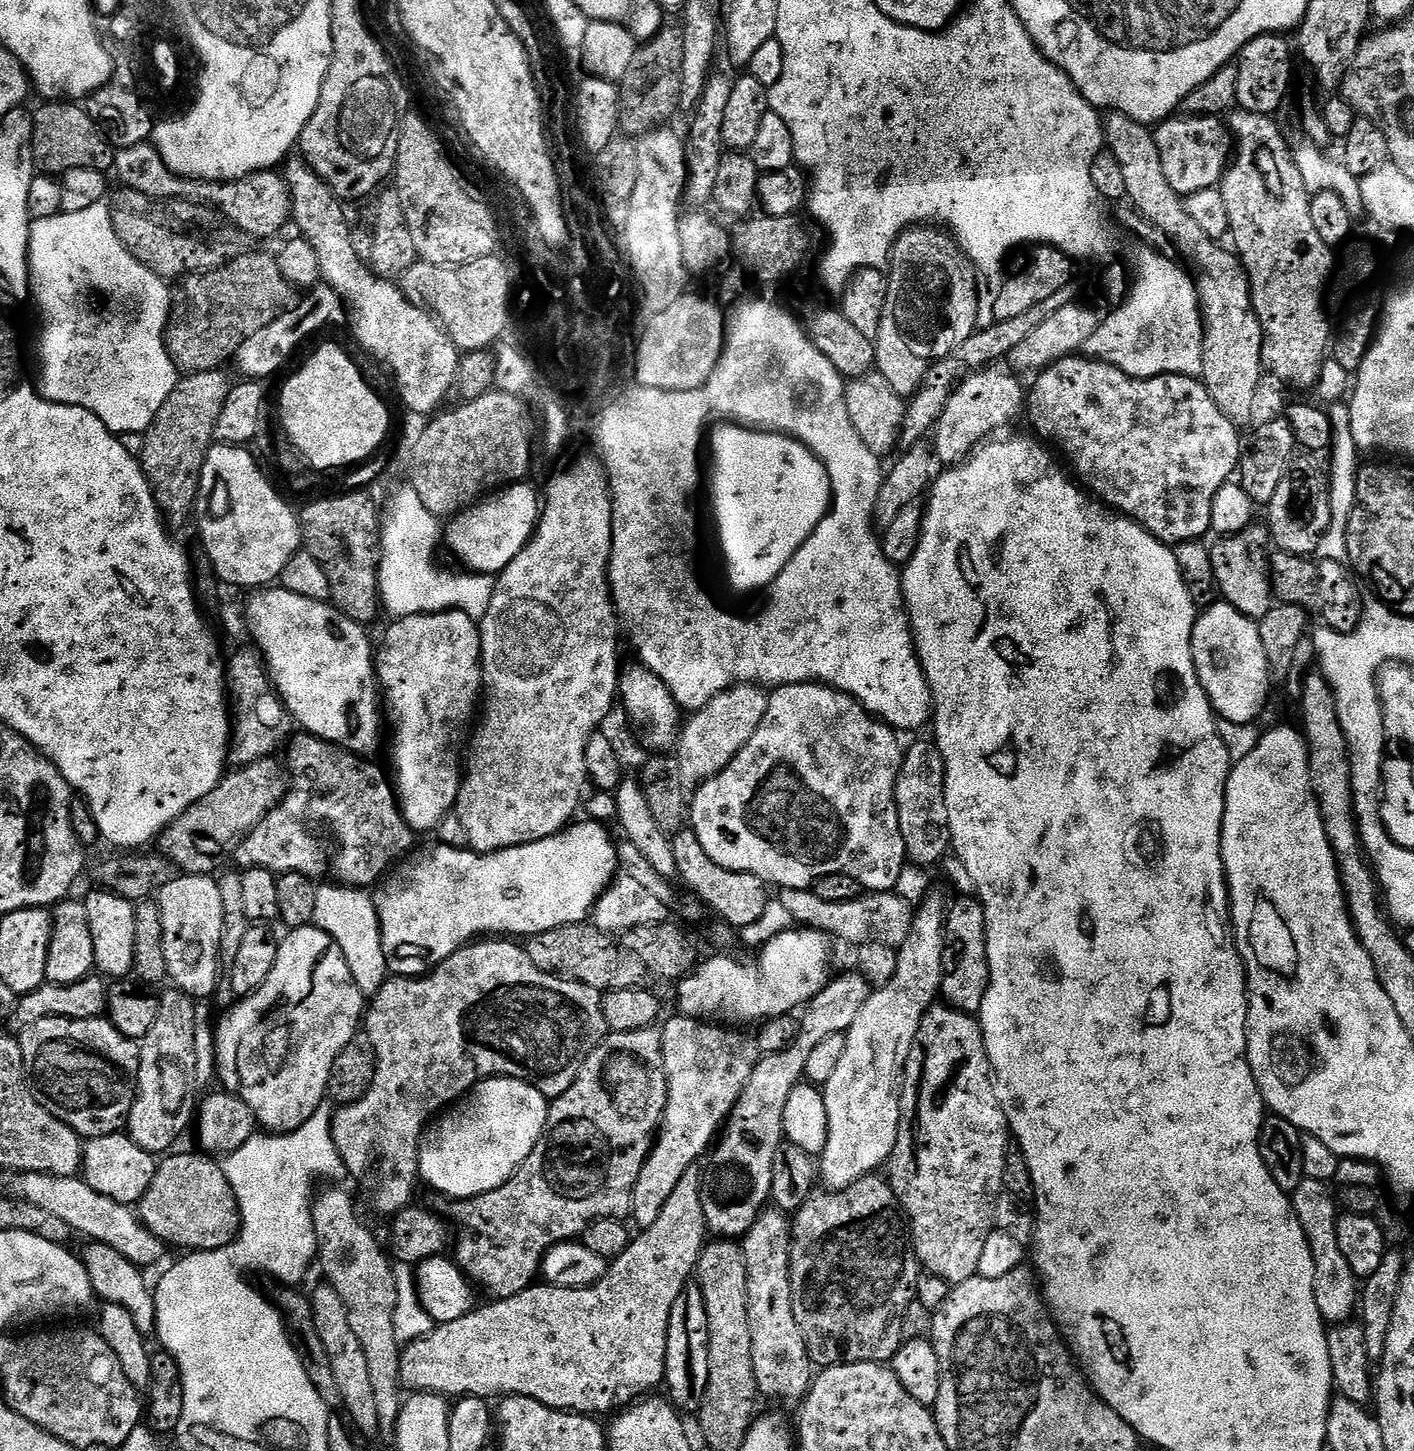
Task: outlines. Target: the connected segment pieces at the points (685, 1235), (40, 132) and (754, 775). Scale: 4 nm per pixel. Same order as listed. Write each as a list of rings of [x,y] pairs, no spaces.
[[[693,1166],[682,1174],[678,1186],[674,1186],[674,1194],[666,1198],[666,1206],[662,1206],[662,1214],[654,1221],[654,1226],[643,1229],[629,1244],[627,1250],[618,1259],[607,1265],[601,1280],[591,1284],[588,1288],[556,1288],[553,1284],[537,1282],[531,1288],[522,1290],[522,1294],[514,1294],[514,1298],[505,1300],[492,1300],[481,1306],[476,1306],[464,1317],[457,1318],[445,1324],[437,1323],[426,1336],[413,1340],[400,1353],[400,1383],[405,1389],[417,1392],[434,1392],[437,1396],[453,1398],[452,1396],[464,1396],[460,1398],[484,1398],[480,1396],[525,1396],[534,1398],[551,1408],[559,1408],[562,1412],[579,1412],[593,1418],[604,1418],[607,1412],[615,1413],[623,1410],[647,1397],[656,1387],[665,1383],[667,1370],[667,1334],[670,1326],[670,1314],[674,1304],[683,1297],[684,1289],[688,1287],[697,1271],[700,1256],[704,1253],[706,1241],[709,1239],[708,1223],[704,1213],[704,1190],[706,1176],[699,1172],[699,1167]]]
[[[44,102],[40,109],[32,112],[33,120],[33,158],[41,173],[55,178],[63,177],[70,170],[96,170],[105,174],[113,171],[117,149],[102,134],[102,130],[90,118],[87,107],[76,102]]]
[[[809,682],[806,684],[782,684],[779,685],[771,693],[768,700],[768,709],[766,710],[766,718],[762,718],[762,722],[758,726],[758,730],[754,734],[754,738],[750,738],[750,742],[746,742],[746,746],[741,750],[736,757],[733,758],[731,763],[726,766],[726,770],[722,770],[712,780],[708,780],[705,784],[699,785],[695,789],[694,795],[690,800],[690,828],[698,834],[698,842],[702,842],[702,850],[706,850],[706,854],[710,854],[710,858],[714,858],[714,862],[718,862],[718,866],[722,866],[726,870],[734,870],[735,872],[745,872],[746,874],[754,874],[758,878],[762,878],[764,883],[769,886],[775,886],[777,889],[811,889],[815,885],[818,878],[822,878],[826,874],[850,874],[850,878],[858,878],[858,882],[862,882],[862,886],[869,893],[876,892],[891,892],[895,889],[896,883],[899,880],[899,875],[906,861],[908,860],[908,851],[906,850],[906,842],[902,838],[902,830],[898,822],[898,806],[896,805],[896,783],[900,777],[900,767],[904,761],[905,749],[900,748],[901,737],[898,735],[897,729],[885,724],[883,720],[876,719],[871,712],[866,711],[863,706],[854,699],[853,696],[848,695],[846,692],[839,692],[837,688],[829,688],[826,684],[819,682]]]

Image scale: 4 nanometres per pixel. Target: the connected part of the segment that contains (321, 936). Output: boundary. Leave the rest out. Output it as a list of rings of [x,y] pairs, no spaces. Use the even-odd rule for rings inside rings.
[[[315,926],[293,927],[288,934],[289,936],[284,941],[282,939],[279,941],[277,960],[273,964],[273,969],[270,970],[269,977],[262,982],[260,988],[255,992],[237,999],[227,1009],[229,1012],[221,1018],[220,1024],[215,1025],[214,1068],[218,1073],[218,1080],[220,1076],[221,1082],[224,1083],[221,1085],[233,1096],[240,1096],[242,1102],[246,1102],[246,1106],[250,1106],[257,1125],[272,1134],[287,1134],[298,1130],[320,1109],[320,1105],[325,1103],[334,1062],[338,1058],[338,1054],[342,1054],[344,1047],[358,1034],[366,1008],[365,997],[359,992],[359,988],[356,986],[354,978],[352,978],[350,968],[348,968],[344,958],[342,946],[332,940],[330,934],[324,933],[322,929]]]

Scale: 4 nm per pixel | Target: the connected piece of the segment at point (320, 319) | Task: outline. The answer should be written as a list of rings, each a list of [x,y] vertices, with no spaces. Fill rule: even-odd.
[[[323,282],[317,284],[305,296],[308,297],[304,301],[301,299],[295,307],[274,322],[270,322],[270,326],[258,330],[258,334],[253,334],[250,338],[246,338],[246,342],[242,342],[234,357],[234,365],[236,364],[237,370],[244,375],[241,377],[252,382],[267,381],[267,376],[274,375],[295,354],[296,347],[303,340],[310,339],[319,328],[324,328],[331,322],[332,308],[341,307],[342,304],[338,293]]]

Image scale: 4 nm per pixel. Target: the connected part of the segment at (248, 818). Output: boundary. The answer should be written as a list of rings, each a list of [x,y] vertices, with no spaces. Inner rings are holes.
[[[276,758],[259,760],[245,768],[229,771],[218,782],[218,786],[214,790],[210,790],[210,794],[206,794],[206,798],[202,798],[194,806],[186,809],[171,826],[160,833],[158,837],[159,855],[167,857],[169,862],[176,865],[181,873],[189,876],[212,876],[219,873],[225,867],[223,864],[235,857],[238,846],[284,799],[284,794],[289,787],[290,777],[285,765],[281,761],[279,764]]]

